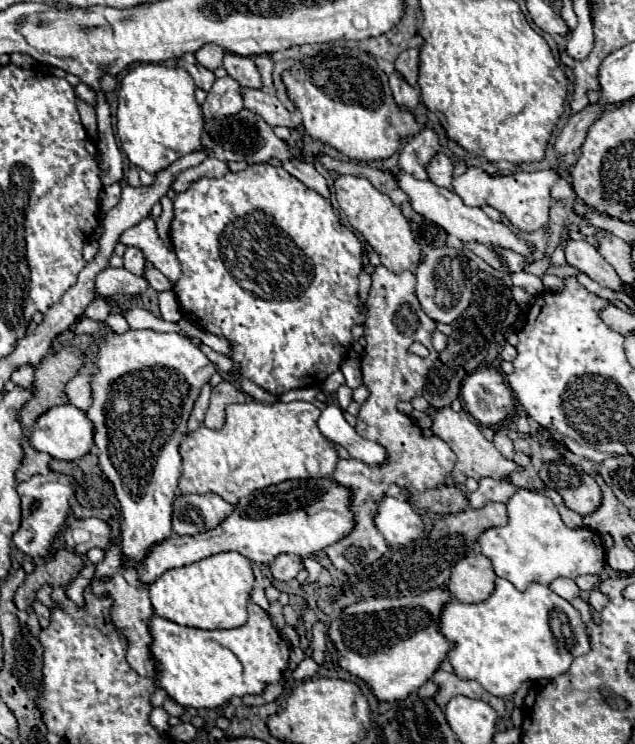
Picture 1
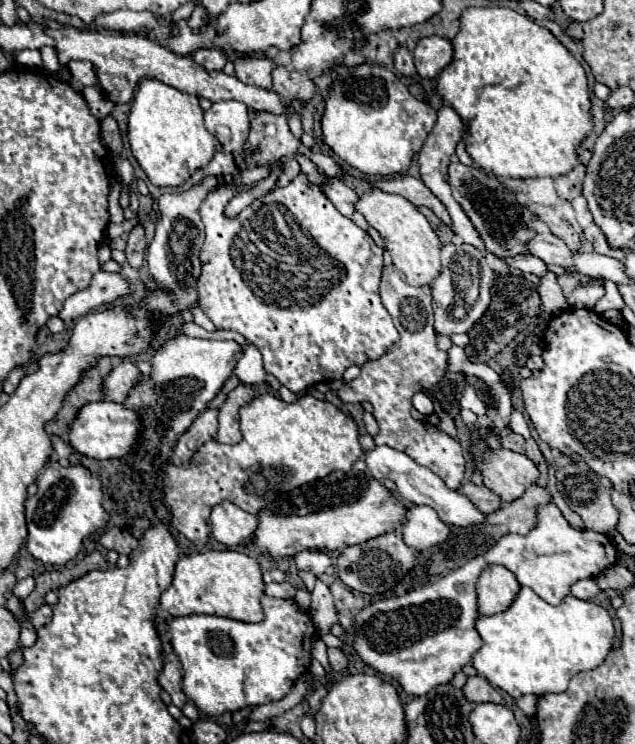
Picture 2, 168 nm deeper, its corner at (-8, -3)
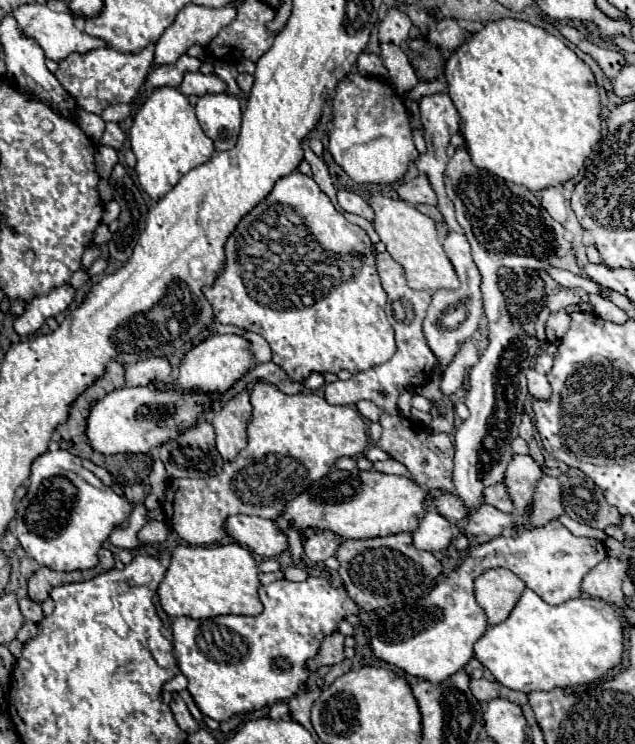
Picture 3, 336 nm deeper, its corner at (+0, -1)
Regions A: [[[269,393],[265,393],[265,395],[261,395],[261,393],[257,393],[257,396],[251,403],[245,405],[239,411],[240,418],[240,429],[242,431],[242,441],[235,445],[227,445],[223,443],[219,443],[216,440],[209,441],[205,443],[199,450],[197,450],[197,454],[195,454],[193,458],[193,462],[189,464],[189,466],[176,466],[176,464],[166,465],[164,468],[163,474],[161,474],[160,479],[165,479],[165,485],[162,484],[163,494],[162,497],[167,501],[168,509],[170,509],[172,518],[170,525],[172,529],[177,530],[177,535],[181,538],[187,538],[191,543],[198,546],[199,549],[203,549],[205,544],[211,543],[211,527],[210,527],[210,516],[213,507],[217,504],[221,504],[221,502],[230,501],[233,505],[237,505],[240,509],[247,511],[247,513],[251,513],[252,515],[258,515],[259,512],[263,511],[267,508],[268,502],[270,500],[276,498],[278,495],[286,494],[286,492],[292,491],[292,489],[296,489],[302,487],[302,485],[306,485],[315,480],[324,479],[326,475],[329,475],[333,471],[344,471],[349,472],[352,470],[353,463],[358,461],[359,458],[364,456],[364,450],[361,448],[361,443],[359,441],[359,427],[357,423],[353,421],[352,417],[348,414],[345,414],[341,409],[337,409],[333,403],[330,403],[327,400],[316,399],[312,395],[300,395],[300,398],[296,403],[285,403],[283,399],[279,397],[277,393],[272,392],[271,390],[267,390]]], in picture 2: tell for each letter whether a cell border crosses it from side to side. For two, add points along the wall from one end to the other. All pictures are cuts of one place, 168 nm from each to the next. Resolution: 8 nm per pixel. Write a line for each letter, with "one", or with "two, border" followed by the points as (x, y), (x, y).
A: one

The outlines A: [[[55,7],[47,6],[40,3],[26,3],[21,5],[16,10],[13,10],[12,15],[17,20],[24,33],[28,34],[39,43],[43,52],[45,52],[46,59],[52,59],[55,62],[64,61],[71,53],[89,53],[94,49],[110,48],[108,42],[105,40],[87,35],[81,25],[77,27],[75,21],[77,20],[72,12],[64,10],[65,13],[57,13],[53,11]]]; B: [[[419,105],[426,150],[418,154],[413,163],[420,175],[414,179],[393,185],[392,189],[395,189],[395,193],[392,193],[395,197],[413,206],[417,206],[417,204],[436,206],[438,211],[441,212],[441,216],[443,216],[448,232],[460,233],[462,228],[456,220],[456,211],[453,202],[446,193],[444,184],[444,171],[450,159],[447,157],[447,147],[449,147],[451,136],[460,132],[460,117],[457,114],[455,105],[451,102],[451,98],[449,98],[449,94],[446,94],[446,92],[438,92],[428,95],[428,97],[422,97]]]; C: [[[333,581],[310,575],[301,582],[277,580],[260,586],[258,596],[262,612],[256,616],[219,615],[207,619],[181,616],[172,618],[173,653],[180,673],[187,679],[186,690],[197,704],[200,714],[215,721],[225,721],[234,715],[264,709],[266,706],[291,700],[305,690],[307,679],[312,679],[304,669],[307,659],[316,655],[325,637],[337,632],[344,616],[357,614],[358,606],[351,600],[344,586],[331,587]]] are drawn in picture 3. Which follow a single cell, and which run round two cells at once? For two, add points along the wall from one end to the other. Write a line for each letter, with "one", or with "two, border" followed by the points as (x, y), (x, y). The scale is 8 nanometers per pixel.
A: one
B: two, border (420, 174), (426, 178), (434, 192), (437, 199), (436, 205)
C: one

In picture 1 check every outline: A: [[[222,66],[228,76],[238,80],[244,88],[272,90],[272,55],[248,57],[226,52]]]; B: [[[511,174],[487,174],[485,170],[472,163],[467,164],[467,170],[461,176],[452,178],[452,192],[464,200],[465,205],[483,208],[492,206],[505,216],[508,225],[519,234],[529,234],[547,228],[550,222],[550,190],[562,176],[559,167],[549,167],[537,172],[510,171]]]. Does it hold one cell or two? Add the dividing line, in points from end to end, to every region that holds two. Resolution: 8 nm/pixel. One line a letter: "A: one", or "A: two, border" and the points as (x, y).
A: two, border (252, 57), (251, 59), (265, 88)
B: one

